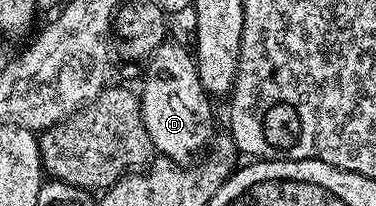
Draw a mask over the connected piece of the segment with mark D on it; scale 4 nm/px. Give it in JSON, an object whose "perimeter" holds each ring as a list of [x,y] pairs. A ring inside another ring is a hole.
{"perimeter":[[[167,40],[148,57],[145,67],[139,97],[143,124],[154,149],[175,163],[190,163],[190,159],[206,146],[213,130],[211,98],[202,86],[196,61],[190,51]]]}

